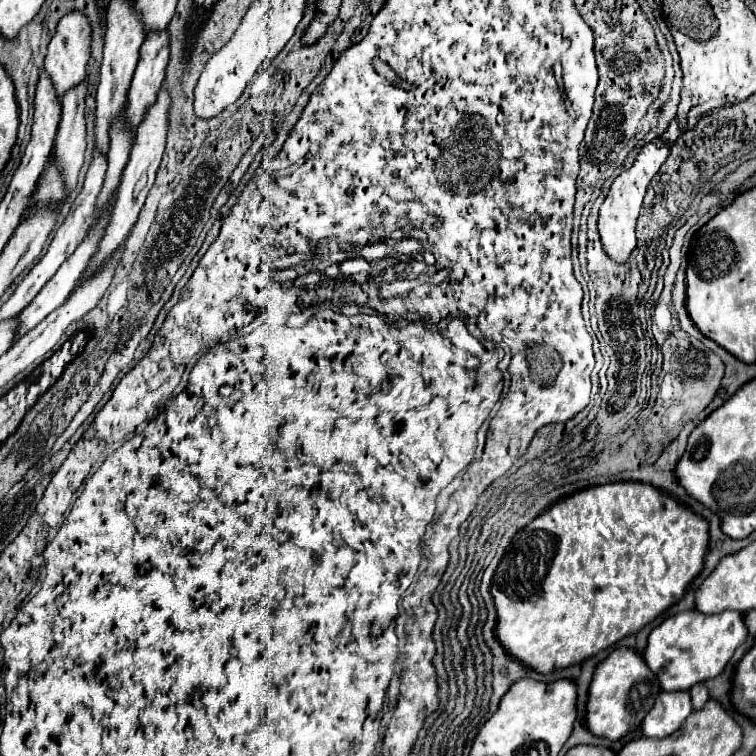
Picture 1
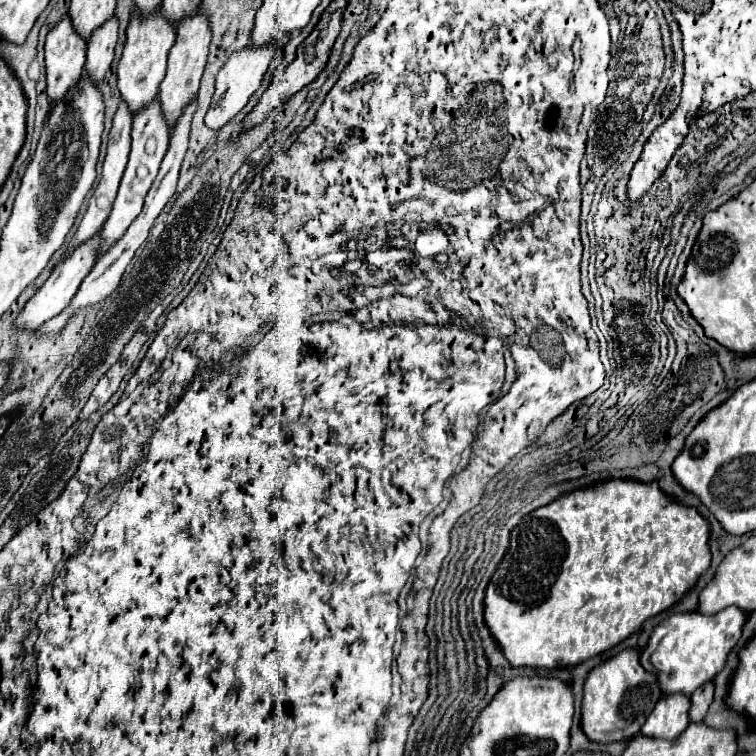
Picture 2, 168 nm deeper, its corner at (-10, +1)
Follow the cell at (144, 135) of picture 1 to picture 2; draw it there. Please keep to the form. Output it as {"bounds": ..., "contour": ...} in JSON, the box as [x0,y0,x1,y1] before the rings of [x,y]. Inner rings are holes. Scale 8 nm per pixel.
{"bounds":[159,14,211,126],"contour":[[[195,14],[193,18],[187,18],[177,28],[177,40],[169,52],[167,62],[167,74],[159,86],[159,102],[163,102],[163,118],[167,118],[167,126],[175,126],[175,118],[183,114],[183,106],[191,102],[191,98],[197,96],[199,80],[207,62],[207,46],[211,40],[211,30],[207,26],[207,18],[203,14]]]}

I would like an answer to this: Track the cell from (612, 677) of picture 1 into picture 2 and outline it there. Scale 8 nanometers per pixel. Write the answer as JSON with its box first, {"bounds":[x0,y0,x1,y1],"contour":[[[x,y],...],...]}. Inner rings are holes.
{"bounds":[581,648,661,742],"contour":[[[625,648],[611,660],[595,666],[585,680],[585,698],[583,698],[583,716],[581,728],[587,738],[595,742],[617,742],[629,740],[641,732],[647,714],[655,708],[661,698],[659,680],[655,674],[647,674],[639,662],[639,652]]]}

